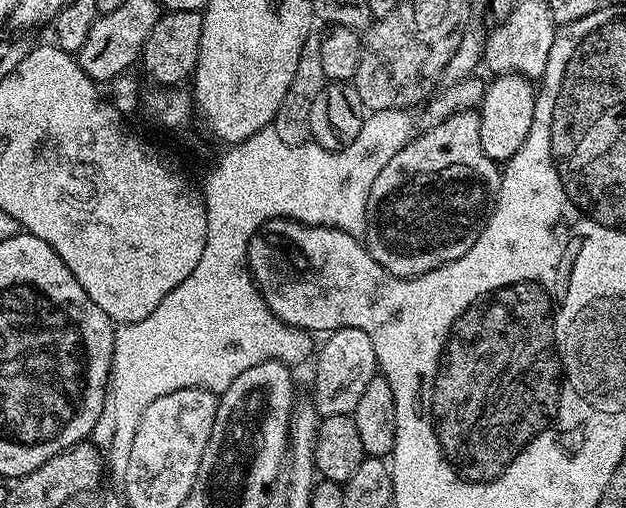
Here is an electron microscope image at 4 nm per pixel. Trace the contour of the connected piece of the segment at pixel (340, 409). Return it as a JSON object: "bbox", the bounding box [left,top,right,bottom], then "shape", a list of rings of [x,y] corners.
{"bbox":[311,328,378,418],"shape":[[[339,328],[336,332],[328,333],[325,345],[320,345],[316,353],[317,377],[313,380],[313,395],[311,401],[321,418],[327,416],[352,416],[355,406],[359,406],[359,397],[363,390],[367,390],[367,382],[371,382],[378,375],[377,359],[375,358],[375,346],[371,346],[371,338],[363,334],[358,328]]]}

